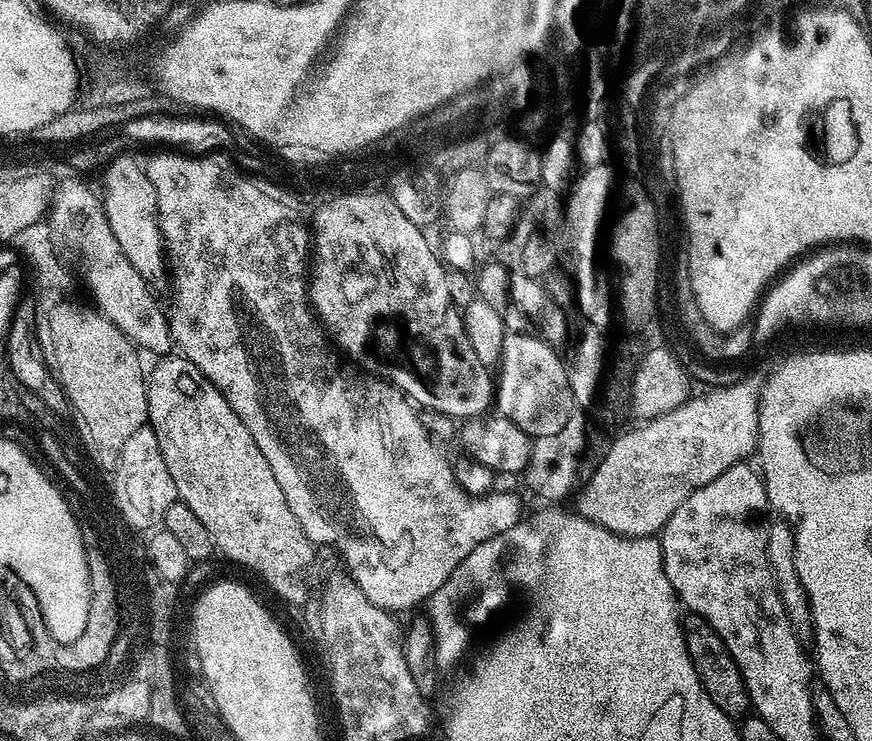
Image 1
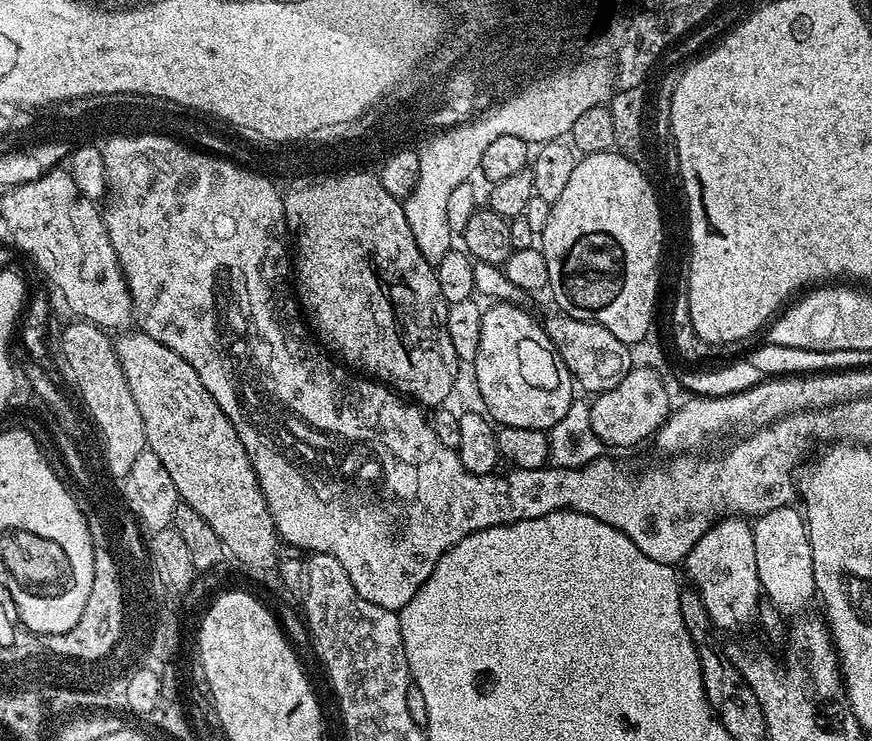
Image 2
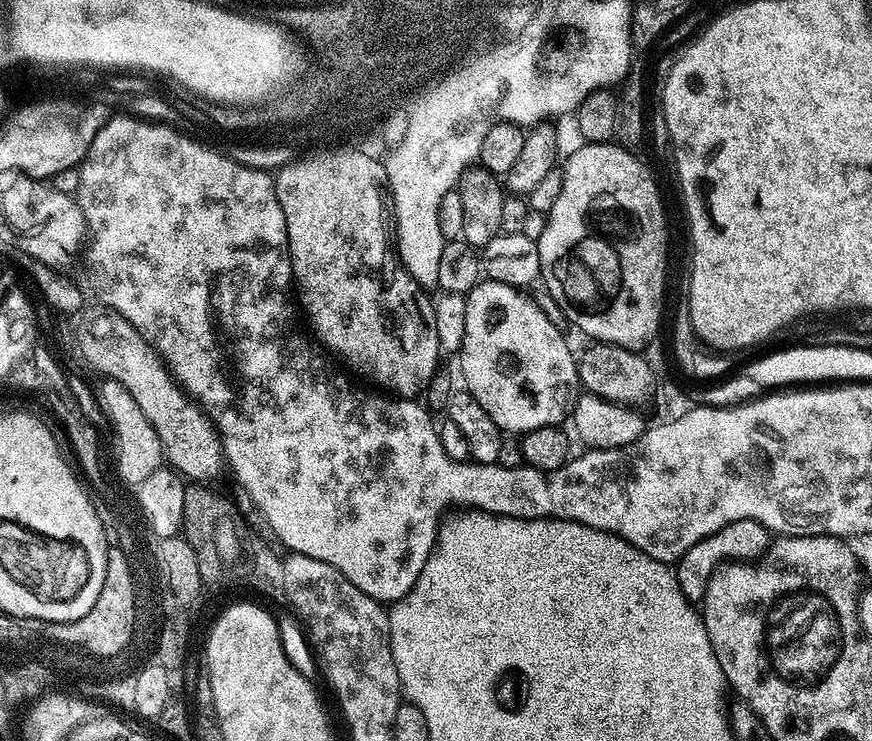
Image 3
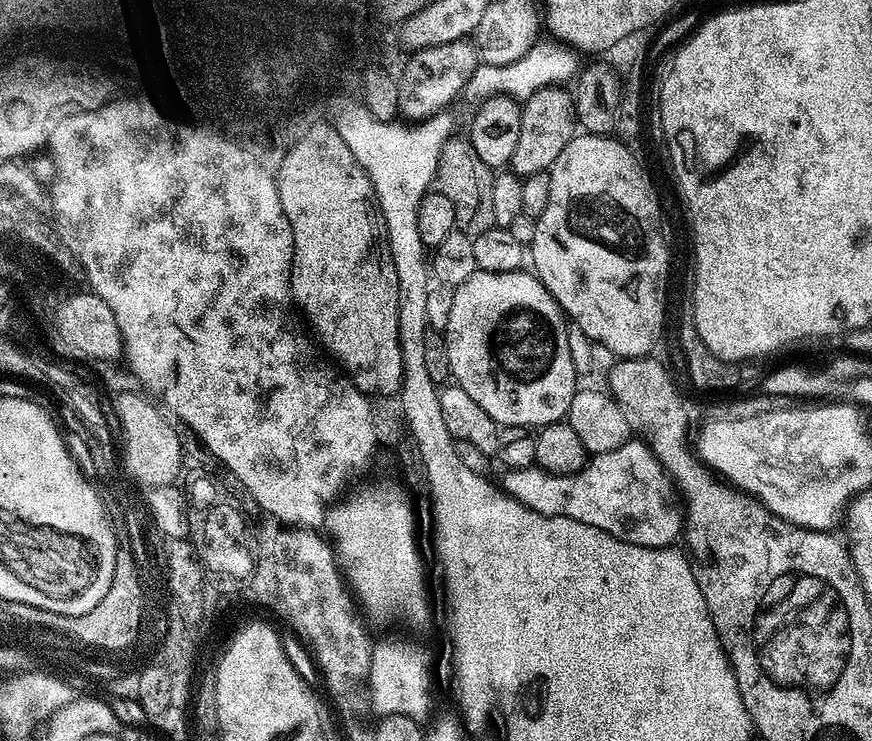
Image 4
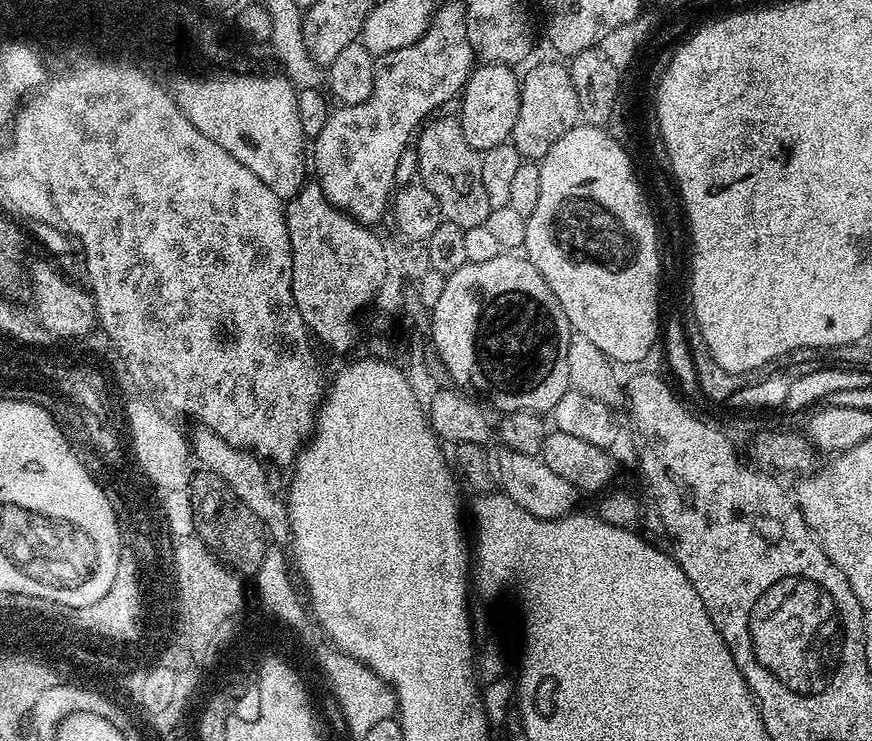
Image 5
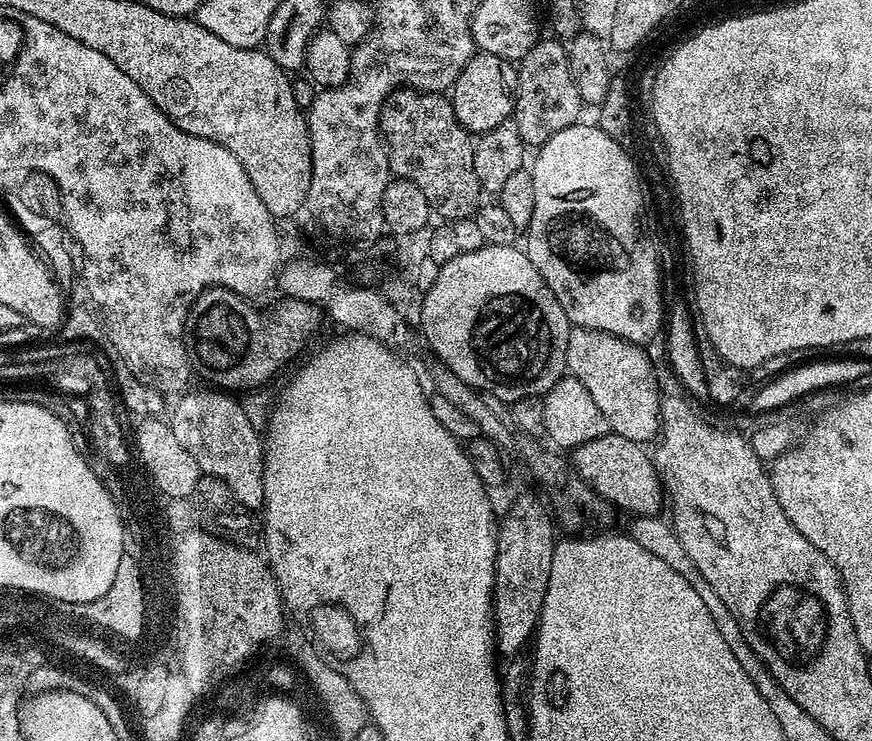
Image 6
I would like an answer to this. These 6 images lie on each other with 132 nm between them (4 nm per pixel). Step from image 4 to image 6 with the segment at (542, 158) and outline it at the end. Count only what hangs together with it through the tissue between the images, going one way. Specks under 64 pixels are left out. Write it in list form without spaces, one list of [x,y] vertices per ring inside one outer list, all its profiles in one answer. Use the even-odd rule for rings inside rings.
[[[540,38],[533,48],[518,61],[516,74],[516,110],[514,123],[525,145],[539,146],[558,130],[566,130],[581,119],[582,101],[574,78],[570,78],[567,47],[559,39]]]

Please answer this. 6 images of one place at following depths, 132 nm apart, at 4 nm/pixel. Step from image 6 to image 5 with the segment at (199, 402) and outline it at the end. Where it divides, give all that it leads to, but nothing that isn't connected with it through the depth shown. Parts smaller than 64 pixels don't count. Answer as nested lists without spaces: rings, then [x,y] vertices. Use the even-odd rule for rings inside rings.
[[[207,430],[201,433],[197,440],[194,440],[192,448],[197,463],[200,462],[199,465],[205,471],[218,474],[230,486],[234,494],[238,495],[238,498],[242,499],[242,502],[263,522],[269,539],[275,545],[289,545],[292,539],[292,527],[287,505],[281,497],[279,499],[276,496],[265,470],[267,468],[265,463],[247,449],[230,446],[224,439],[219,439]]]

